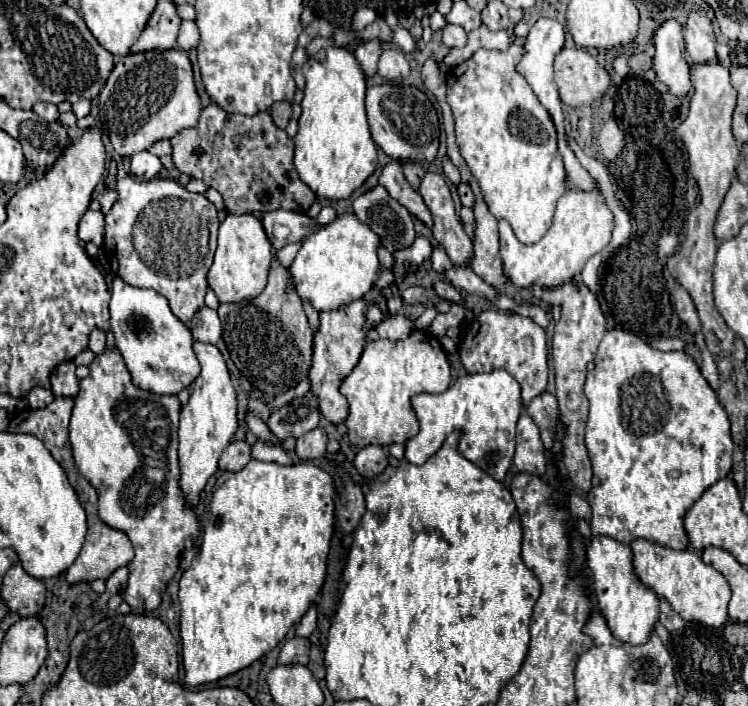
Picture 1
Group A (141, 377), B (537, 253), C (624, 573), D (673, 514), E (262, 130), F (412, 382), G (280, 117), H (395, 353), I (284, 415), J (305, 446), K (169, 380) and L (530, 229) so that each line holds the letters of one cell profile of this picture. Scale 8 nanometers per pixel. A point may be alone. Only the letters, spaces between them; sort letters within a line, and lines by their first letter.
A K
B
C
D
E
F H
G
I
J
L

